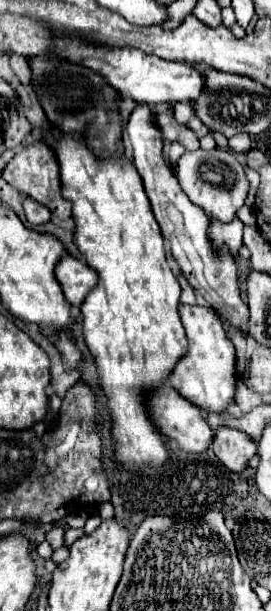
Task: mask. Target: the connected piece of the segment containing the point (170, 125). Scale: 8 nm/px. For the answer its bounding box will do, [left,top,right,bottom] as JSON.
[157,111,199,151]

